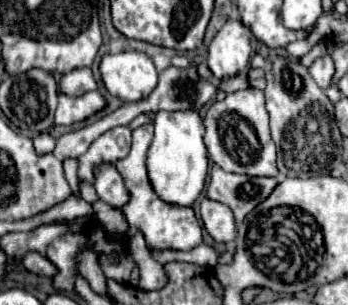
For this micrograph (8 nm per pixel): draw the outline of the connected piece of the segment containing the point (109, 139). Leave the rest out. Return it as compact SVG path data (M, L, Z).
M113 127L95 139L85 155L79 157L79 181L93 183L93 171L101 163L117 163L129 153L131 147L131 129Z

